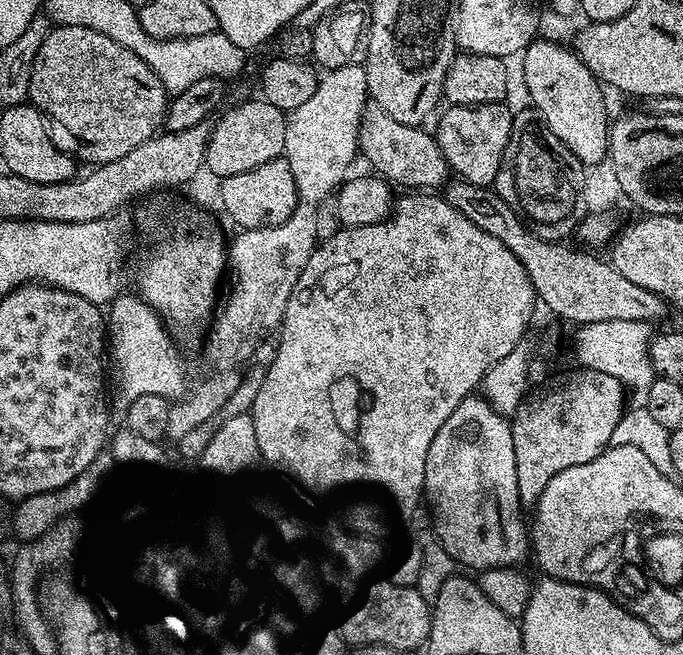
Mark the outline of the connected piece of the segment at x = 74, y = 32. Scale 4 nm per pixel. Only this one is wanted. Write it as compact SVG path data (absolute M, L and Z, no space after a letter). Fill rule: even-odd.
M56 26L48 31L42 46L38 46L38 54L30 70L28 100L49 121L61 123L78 141L85 145L88 143L89 154L96 159L97 165L101 165L126 158L134 146L161 131L170 94L162 86L162 78L158 78L158 74L138 58L138 54L126 50L126 46L118 46L114 38L98 34L98 30L86 30L86 26Z

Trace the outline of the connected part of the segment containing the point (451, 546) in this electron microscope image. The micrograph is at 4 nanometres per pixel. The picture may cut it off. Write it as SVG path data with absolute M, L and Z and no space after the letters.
M473 394L467 396L462 402L458 402L454 414L450 414L450 418L446 418L446 422L442 422L442 430L438 430L438 434L434 434L434 442L430 442L430 454L426 454L426 478L424 479L424 490L426 500L432 503L432 516L436 519L434 531L436 539L447 552L452 555L453 561L457 565L465 564L468 568L476 568L475 570L483 570L485 568L507 568L509 566L519 565L520 559L530 552L530 540L526 535L526 528L519 524L519 512L522 511L520 496L516 491L510 490L510 465L514 462L514 438L512 437L512 425L506 419L505 413L498 412L496 408L485 400L483 395Z

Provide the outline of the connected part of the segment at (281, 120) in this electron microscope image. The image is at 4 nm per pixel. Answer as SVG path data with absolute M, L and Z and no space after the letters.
M262 98L255 99L244 100L233 108L225 107L219 113L220 121L212 124L212 133L204 155L204 168L212 171L216 178L242 174L245 170L254 170L254 166L262 166L262 162L279 160L284 155L285 112L278 110L278 106L270 106L270 102Z

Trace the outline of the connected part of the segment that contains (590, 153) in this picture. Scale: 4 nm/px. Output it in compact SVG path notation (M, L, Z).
M537 38L524 49L524 88L528 91L531 107L536 108L542 114L546 126L560 141L571 150L572 153L586 166L605 163L608 154L608 134L610 131L610 115L604 105L604 92L596 75L587 68L579 56L571 47L563 48L552 40Z

